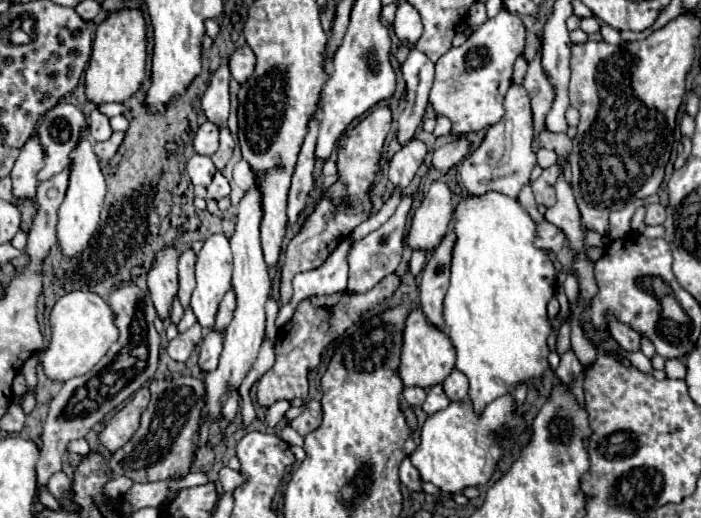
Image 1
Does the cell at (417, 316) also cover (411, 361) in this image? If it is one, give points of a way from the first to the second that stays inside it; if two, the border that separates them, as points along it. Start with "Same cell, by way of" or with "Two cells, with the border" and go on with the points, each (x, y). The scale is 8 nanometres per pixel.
Same cell, by way of (421, 324), (408, 356)

